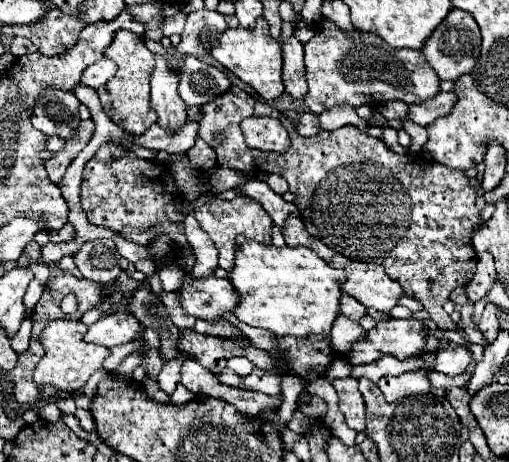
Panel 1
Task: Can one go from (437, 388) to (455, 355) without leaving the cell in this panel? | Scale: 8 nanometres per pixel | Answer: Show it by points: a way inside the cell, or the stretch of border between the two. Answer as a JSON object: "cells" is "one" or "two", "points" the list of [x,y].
{"cells":"two","points":[[432,370],[436,372],[441,372],[442,374],[448,376],[459,376],[460,374],[463,374],[466,371]]}

